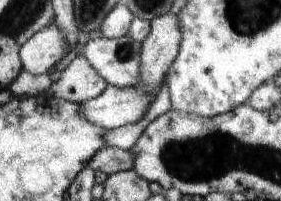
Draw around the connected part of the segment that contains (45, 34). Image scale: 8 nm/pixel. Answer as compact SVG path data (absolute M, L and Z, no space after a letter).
M53 22L23 43L19 57L23 71L40 76L51 73L68 51L65 36Z

